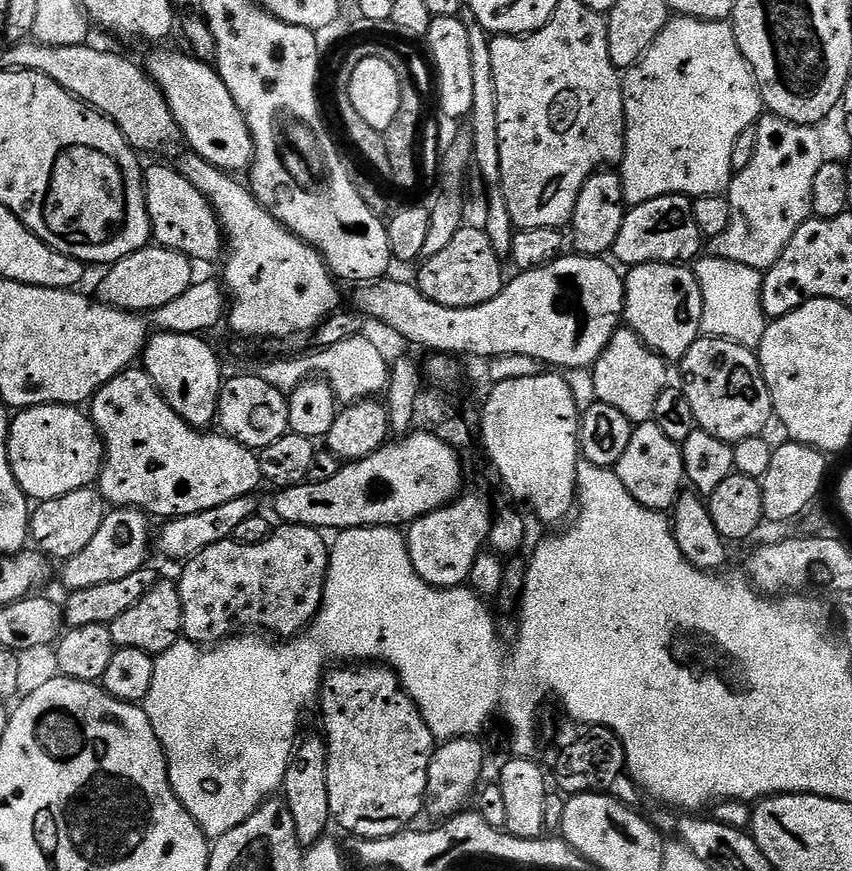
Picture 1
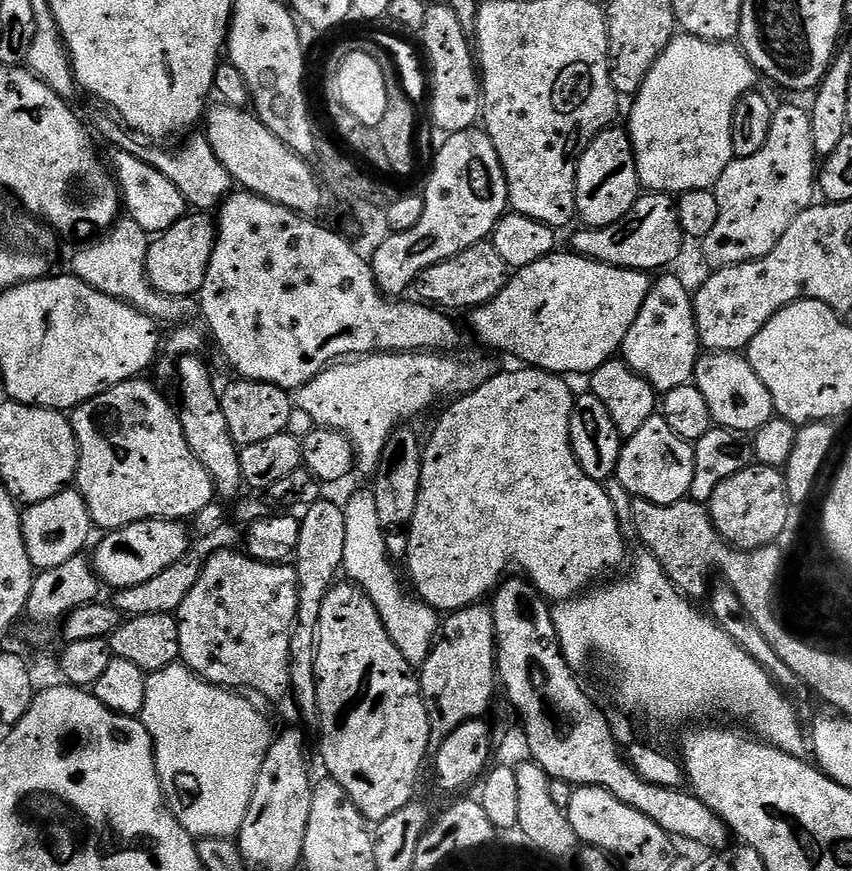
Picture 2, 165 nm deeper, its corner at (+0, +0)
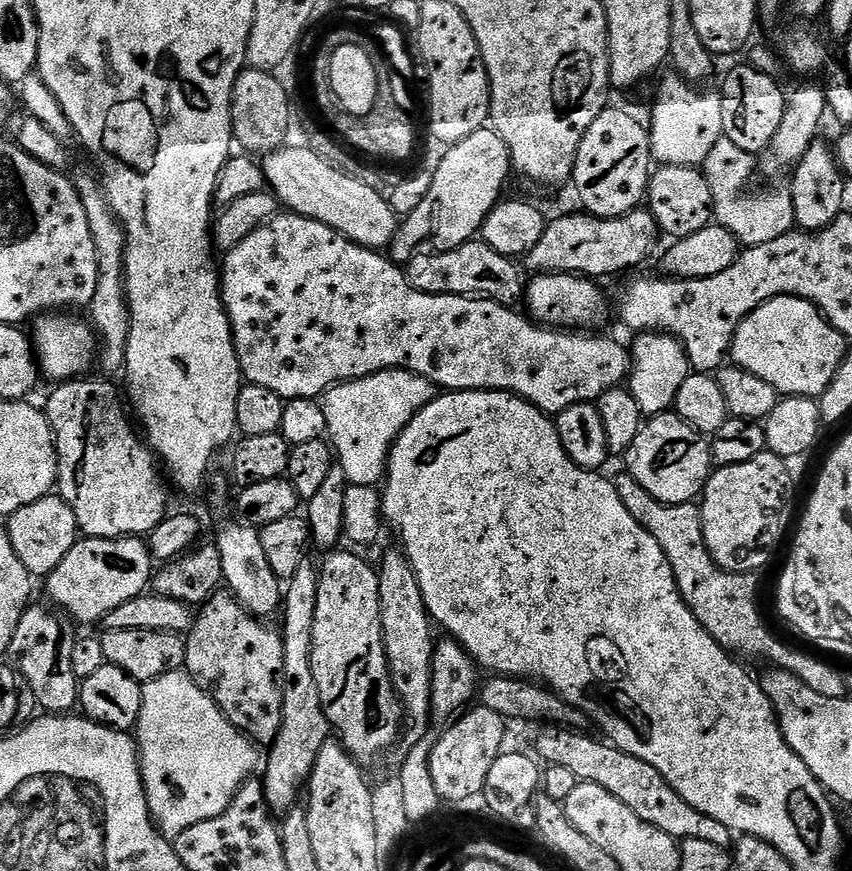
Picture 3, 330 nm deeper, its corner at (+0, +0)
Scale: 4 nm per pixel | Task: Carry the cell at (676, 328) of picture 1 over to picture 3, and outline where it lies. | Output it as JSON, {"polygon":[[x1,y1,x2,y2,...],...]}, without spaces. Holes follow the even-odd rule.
{"polygon":[[642,332,635,339,630,344,630,371,626,387,630,394,634,394,641,417,660,416,675,405,678,389,690,375,688,355,680,341,667,332]]}

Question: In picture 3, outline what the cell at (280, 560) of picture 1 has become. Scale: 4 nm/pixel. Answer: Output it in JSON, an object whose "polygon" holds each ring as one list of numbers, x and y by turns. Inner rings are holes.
{"polygon":[[221,590,209,597,205,604,199,605,184,642,184,668,188,677,215,702,218,710,226,714,226,718,239,732,260,746,270,746,276,741,282,722,282,638,279,631,268,624,271,623,247,612,235,596]]}

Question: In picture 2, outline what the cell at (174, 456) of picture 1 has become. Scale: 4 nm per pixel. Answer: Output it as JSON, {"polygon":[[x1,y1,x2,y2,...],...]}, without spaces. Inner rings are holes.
{"polygon":[[137,378,122,382,102,394,98,394,98,398,90,398,86,402,82,402,77,408,71,409,70,412,72,429,76,435,78,454,80,455,74,484,79,491,80,497,86,502,90,518,97,529,104,528,103,530,111,530,113,528,124,528,128,524,133,524,139,520,179,520,184,522,189,518,197,516,206,506,214,503,216,487,206,470,206,466,202,466,202,462,198,462,194,450,190,450,190,442,186,442,186,434,182,430,179,411,173,405,171,408,168,405,167,398,154,385,147,384,146,381,147,379]]}

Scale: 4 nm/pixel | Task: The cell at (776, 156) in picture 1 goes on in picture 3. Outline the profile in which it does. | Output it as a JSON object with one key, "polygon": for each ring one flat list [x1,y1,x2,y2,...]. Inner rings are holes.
{"polygon":[[720,139,714,142,714,150,706,154,702,171,706,182,710,182,712,195,712,215,715,223,721,224,744,248,762,246,762,242,774,242,796,228,794,202,787,187,772,188,769,192,744,192,748,179,758,168,755,155,746,150,738,150,734,142]]}

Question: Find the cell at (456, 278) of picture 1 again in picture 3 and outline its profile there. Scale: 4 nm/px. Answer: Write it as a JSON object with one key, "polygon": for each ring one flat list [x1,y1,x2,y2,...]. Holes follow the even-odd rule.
{"polygon":[[479,238,468,240,454,250,412,256,406,265,408,285,422,294,470,296,509,306,516,306,519,300,521,303,526,292,526,280,520,277,520,272,521,265,513,257,490,250,487,242]]}

